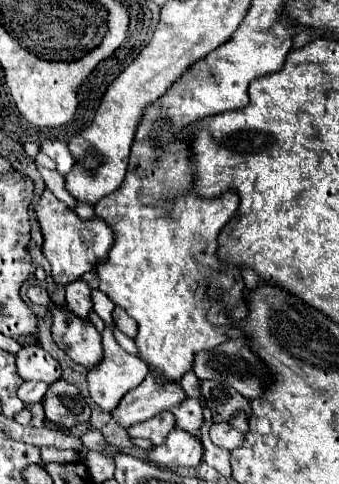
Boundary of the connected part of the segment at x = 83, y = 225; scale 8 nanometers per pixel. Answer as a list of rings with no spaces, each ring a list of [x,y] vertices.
[[[45,189],[39,205],[35,207],[35,215],[43,235],[43,255],[51,265],[53,281],[59,285],[69,285],[77,281],[83,273],[93,271],[99,261],[107,255],[107,249],[113,243],[113,233],[101,219],[83,221],[75,215],[75,211],[67,209],[51,191]]]

